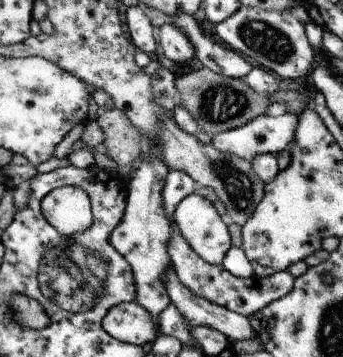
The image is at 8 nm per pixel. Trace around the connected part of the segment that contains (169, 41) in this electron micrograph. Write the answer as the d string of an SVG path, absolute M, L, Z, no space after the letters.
M166 22L156 28L160 52L174 62L184 62L195 57L195 47L178 26Z

